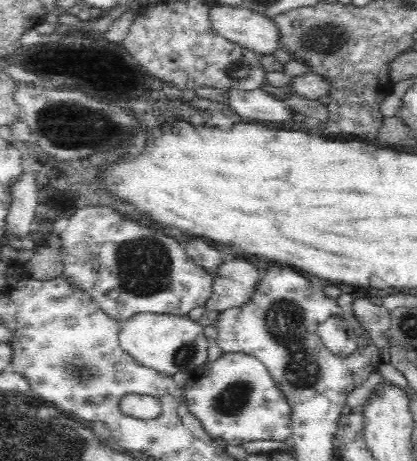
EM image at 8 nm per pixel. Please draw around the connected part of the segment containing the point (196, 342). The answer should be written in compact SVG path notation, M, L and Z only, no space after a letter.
M142 313L122 323L121 330L119 330L118 334L118 341L120 347L131 358L135 359L135 362L138 362L143 367L163 373L165 376L173 376L177 372L190 373L197 366L207 364L205 359L207 358L207 348L209 348L211 342L203 335L203 329L198 322L193 322L188 317Z

